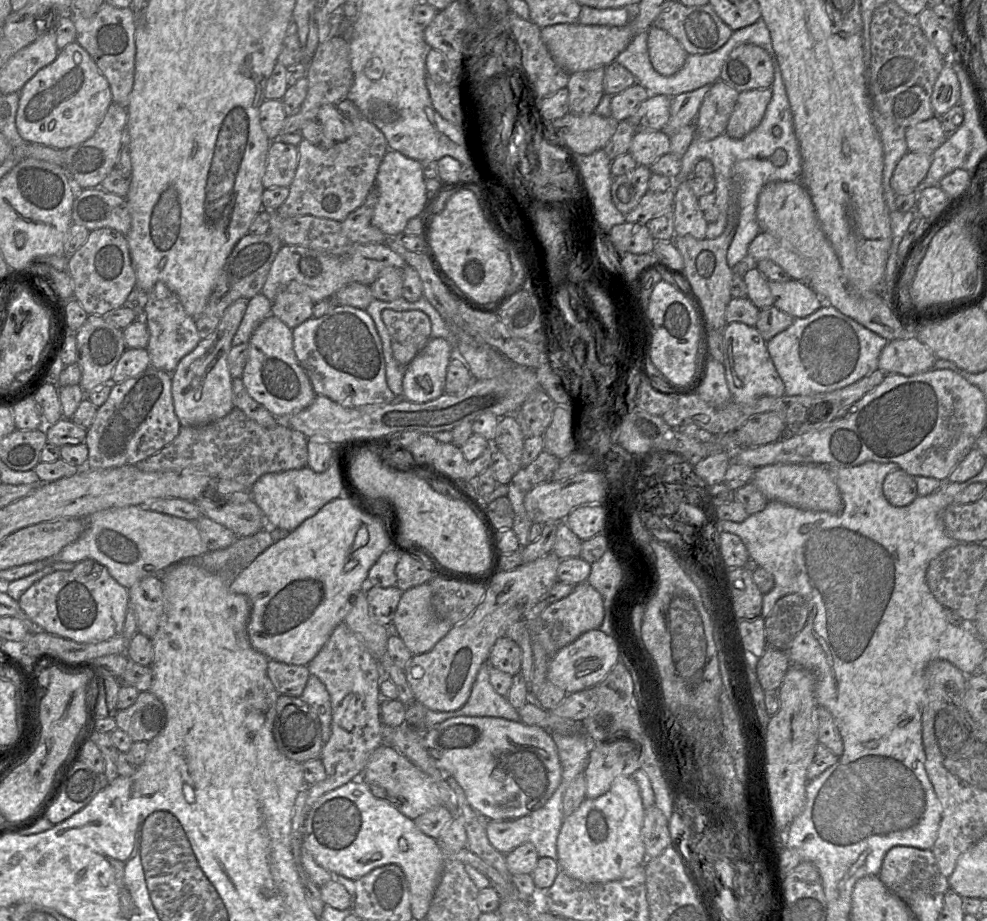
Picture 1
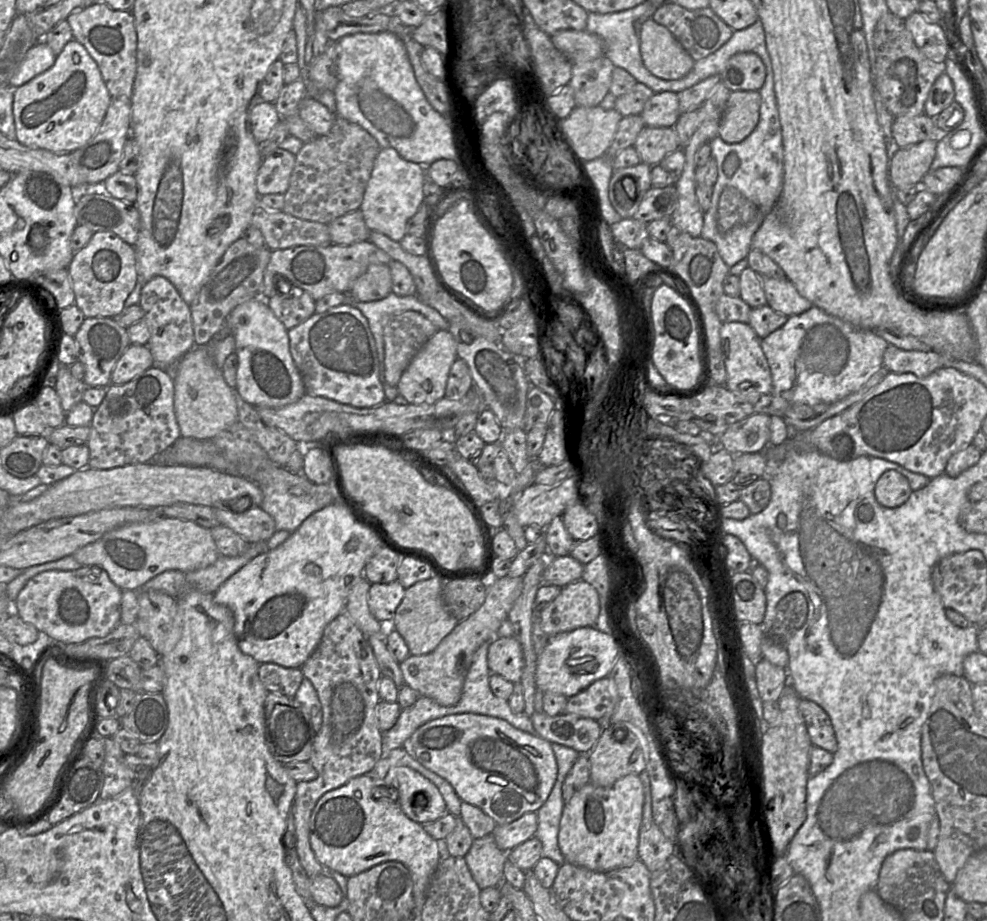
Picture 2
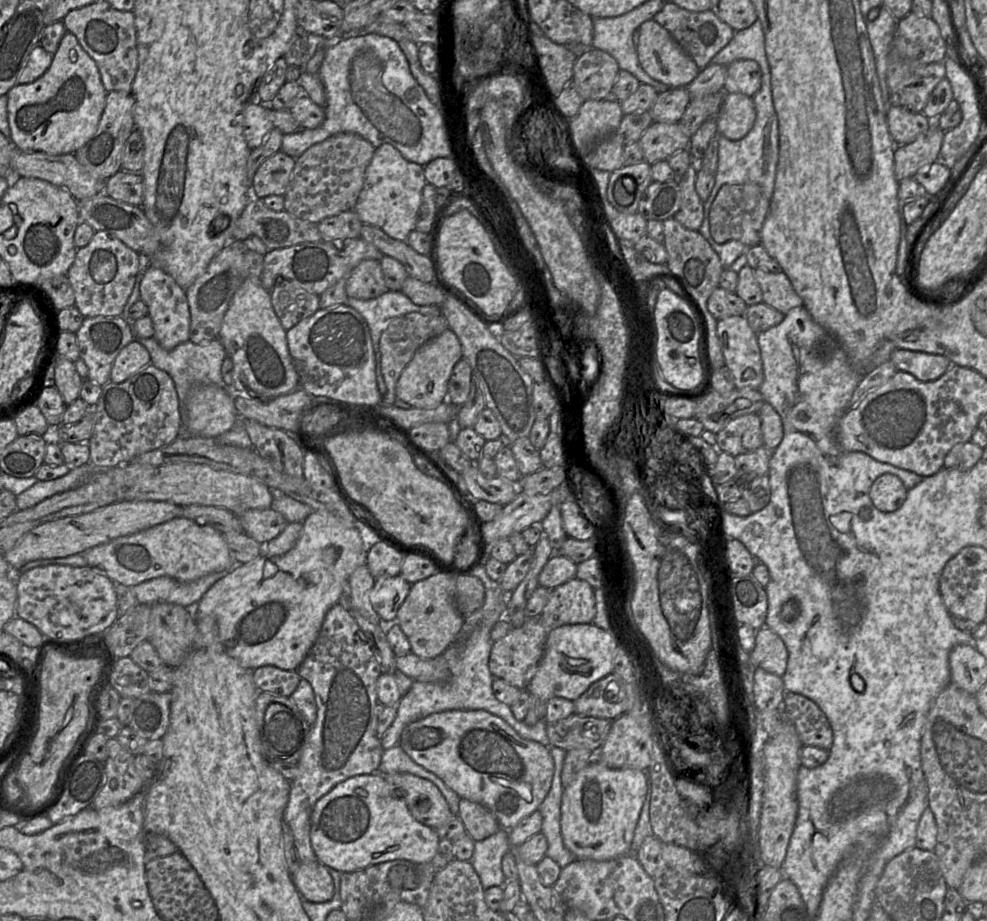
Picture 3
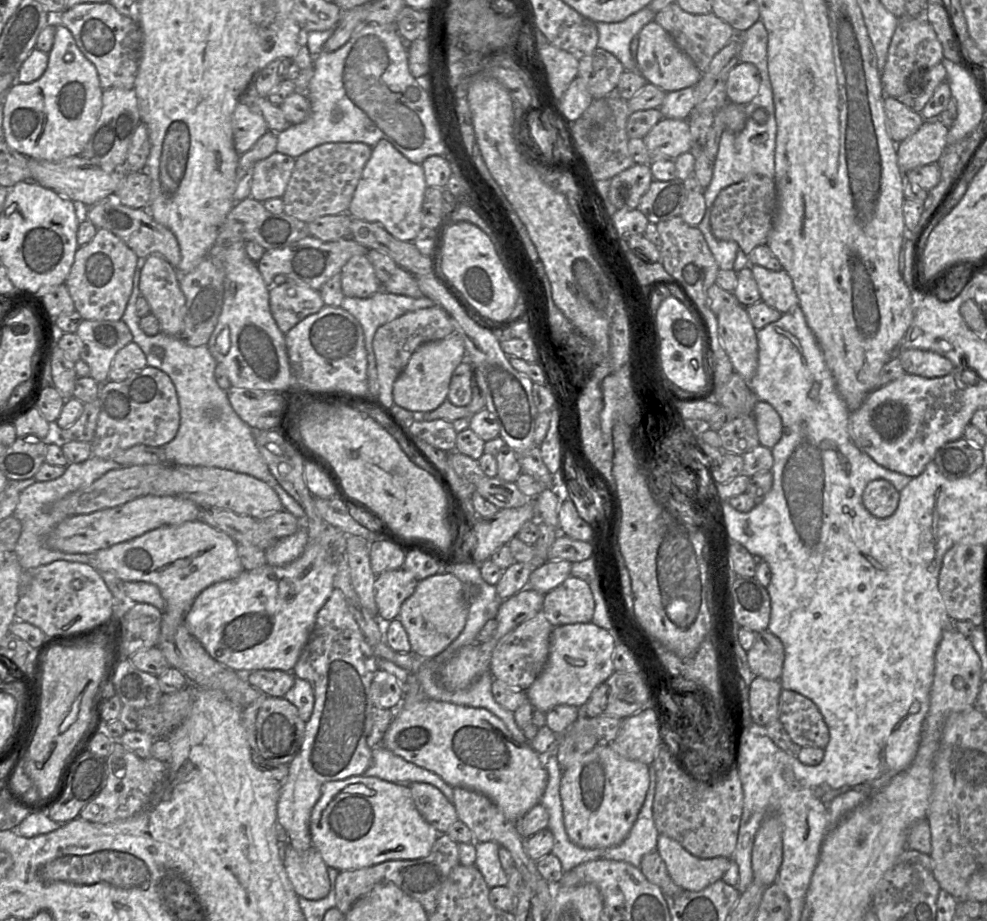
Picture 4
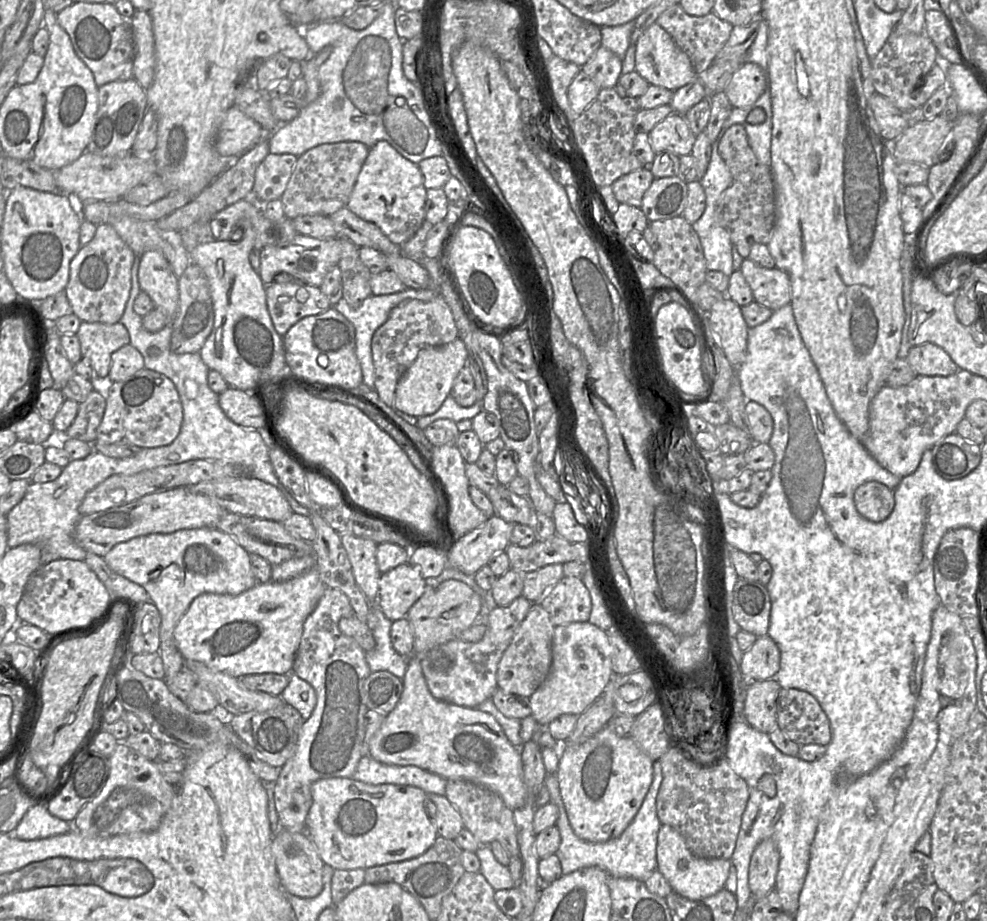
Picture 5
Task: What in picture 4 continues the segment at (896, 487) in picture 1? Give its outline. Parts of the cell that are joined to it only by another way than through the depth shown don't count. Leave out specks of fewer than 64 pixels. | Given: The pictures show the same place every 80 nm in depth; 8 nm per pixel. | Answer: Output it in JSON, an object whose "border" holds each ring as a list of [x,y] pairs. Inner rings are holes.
{"border":[[[885,479],[870,481],[862,494],[865,508],[877,518],[891,516],[898,507],[900,492]]]}

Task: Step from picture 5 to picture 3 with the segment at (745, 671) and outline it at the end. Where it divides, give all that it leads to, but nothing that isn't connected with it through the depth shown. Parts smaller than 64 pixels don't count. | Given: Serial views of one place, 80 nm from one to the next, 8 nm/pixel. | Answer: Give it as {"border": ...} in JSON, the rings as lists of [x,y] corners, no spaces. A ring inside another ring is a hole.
{"border":[[[765,624],[756,631],[750,659],[756,668],[782,677],[786,671],[788,652],[781,638]]]}

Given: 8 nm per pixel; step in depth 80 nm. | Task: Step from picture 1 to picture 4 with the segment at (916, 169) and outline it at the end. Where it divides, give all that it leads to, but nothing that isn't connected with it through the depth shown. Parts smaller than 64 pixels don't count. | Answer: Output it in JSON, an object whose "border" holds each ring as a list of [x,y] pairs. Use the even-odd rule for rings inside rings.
{"border":[[[924,121],[920,128],[897,148],[897,162],[900,171],[905,174],[909,170],[937,163],[947,145],[948,128],[941,121]]]}

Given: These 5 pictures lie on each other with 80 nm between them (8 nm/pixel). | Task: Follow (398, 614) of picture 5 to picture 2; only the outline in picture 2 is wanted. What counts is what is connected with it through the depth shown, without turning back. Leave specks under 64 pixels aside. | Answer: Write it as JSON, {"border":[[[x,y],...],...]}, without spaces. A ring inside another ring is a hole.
{"border":[[[397,581],[372,584],[368,592],[371,614],[380,622],[392,620],[396,609],[404,598],[406,589]]]}

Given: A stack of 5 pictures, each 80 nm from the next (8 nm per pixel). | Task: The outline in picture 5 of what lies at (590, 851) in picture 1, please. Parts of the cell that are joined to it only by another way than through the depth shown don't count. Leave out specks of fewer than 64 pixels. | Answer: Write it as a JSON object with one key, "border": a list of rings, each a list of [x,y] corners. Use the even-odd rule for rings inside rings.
{"border":[[[605,726],[584,743],[568,745],[565,742],[565,748],[559,759],[556,777],[565,811],[574,834],[582,840],[600,843],[619,837],[637,814],[653,780],[653,761],[629,736],[620,737],[611,727]]]}

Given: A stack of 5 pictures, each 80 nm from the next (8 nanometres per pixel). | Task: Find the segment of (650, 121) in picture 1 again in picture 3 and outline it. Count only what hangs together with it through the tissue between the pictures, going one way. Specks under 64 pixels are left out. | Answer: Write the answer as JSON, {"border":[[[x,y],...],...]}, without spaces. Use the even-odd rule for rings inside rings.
{"border":[[[670,88],[659,93],[648,112],[654,122],[678,123],[690,100],[686,88]]]}

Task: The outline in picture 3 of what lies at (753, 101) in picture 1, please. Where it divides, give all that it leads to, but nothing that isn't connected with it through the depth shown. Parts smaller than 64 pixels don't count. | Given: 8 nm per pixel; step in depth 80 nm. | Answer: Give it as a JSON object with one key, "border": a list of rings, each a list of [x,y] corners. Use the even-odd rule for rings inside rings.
{"border":[[[726,93],[716,116],[717,133],[729,140],[740,140],[755,123],[753,98],[742,93]]]}

